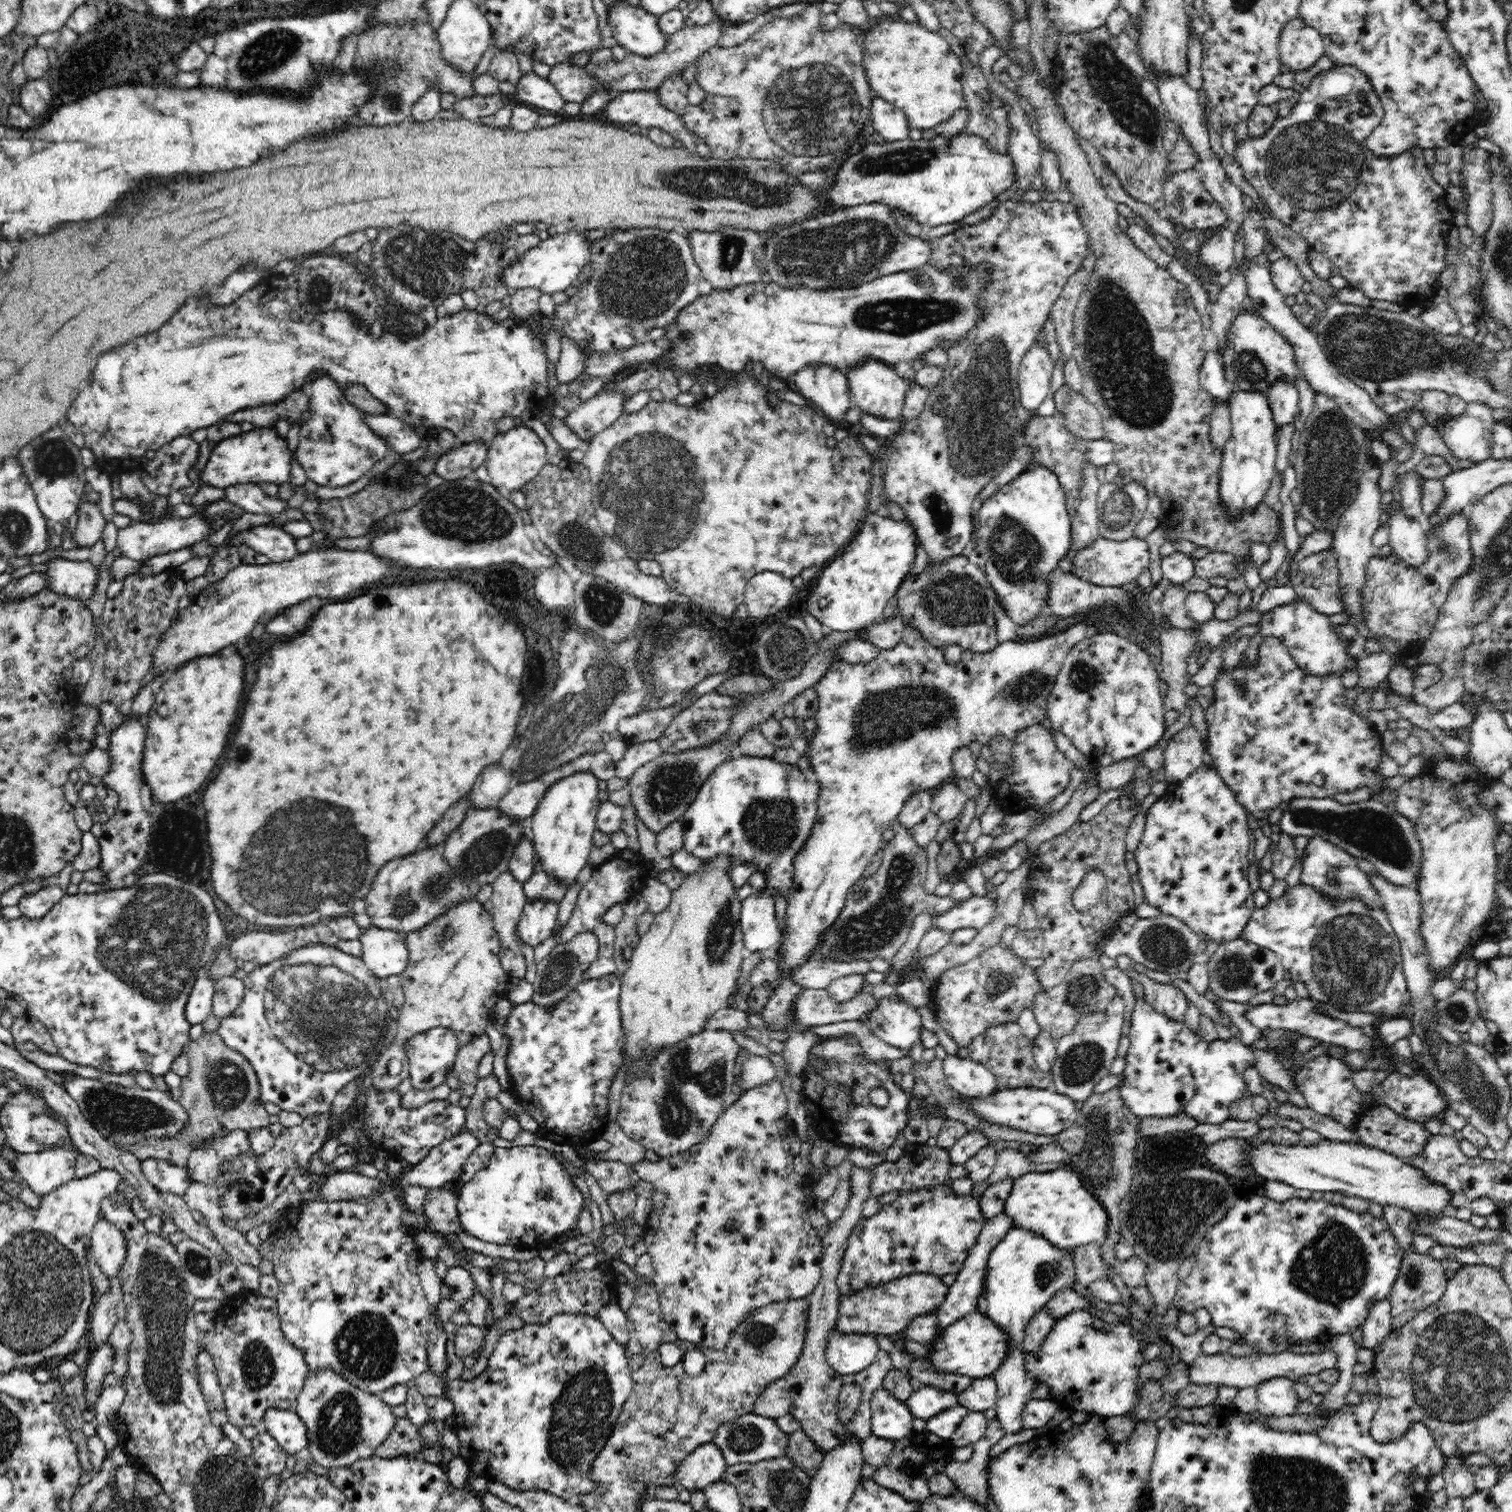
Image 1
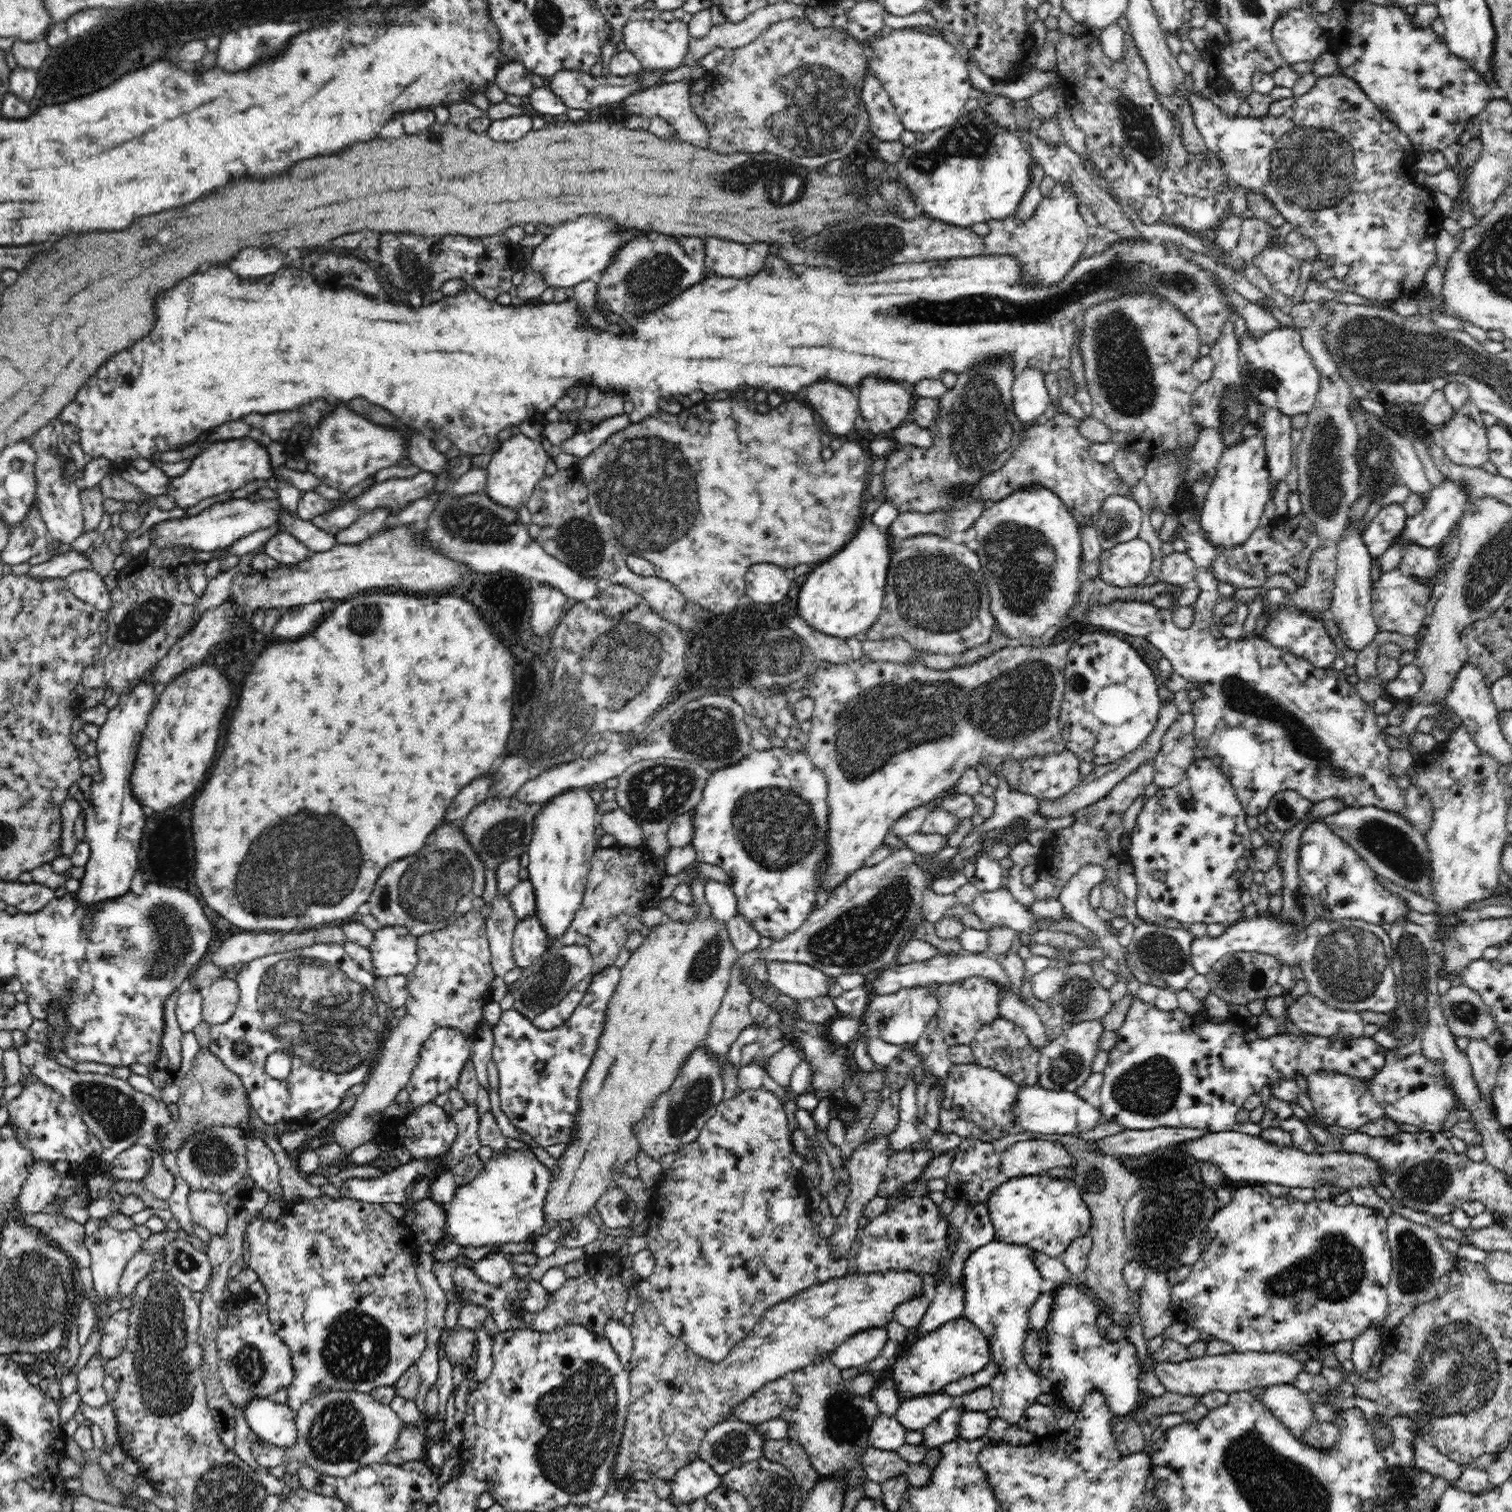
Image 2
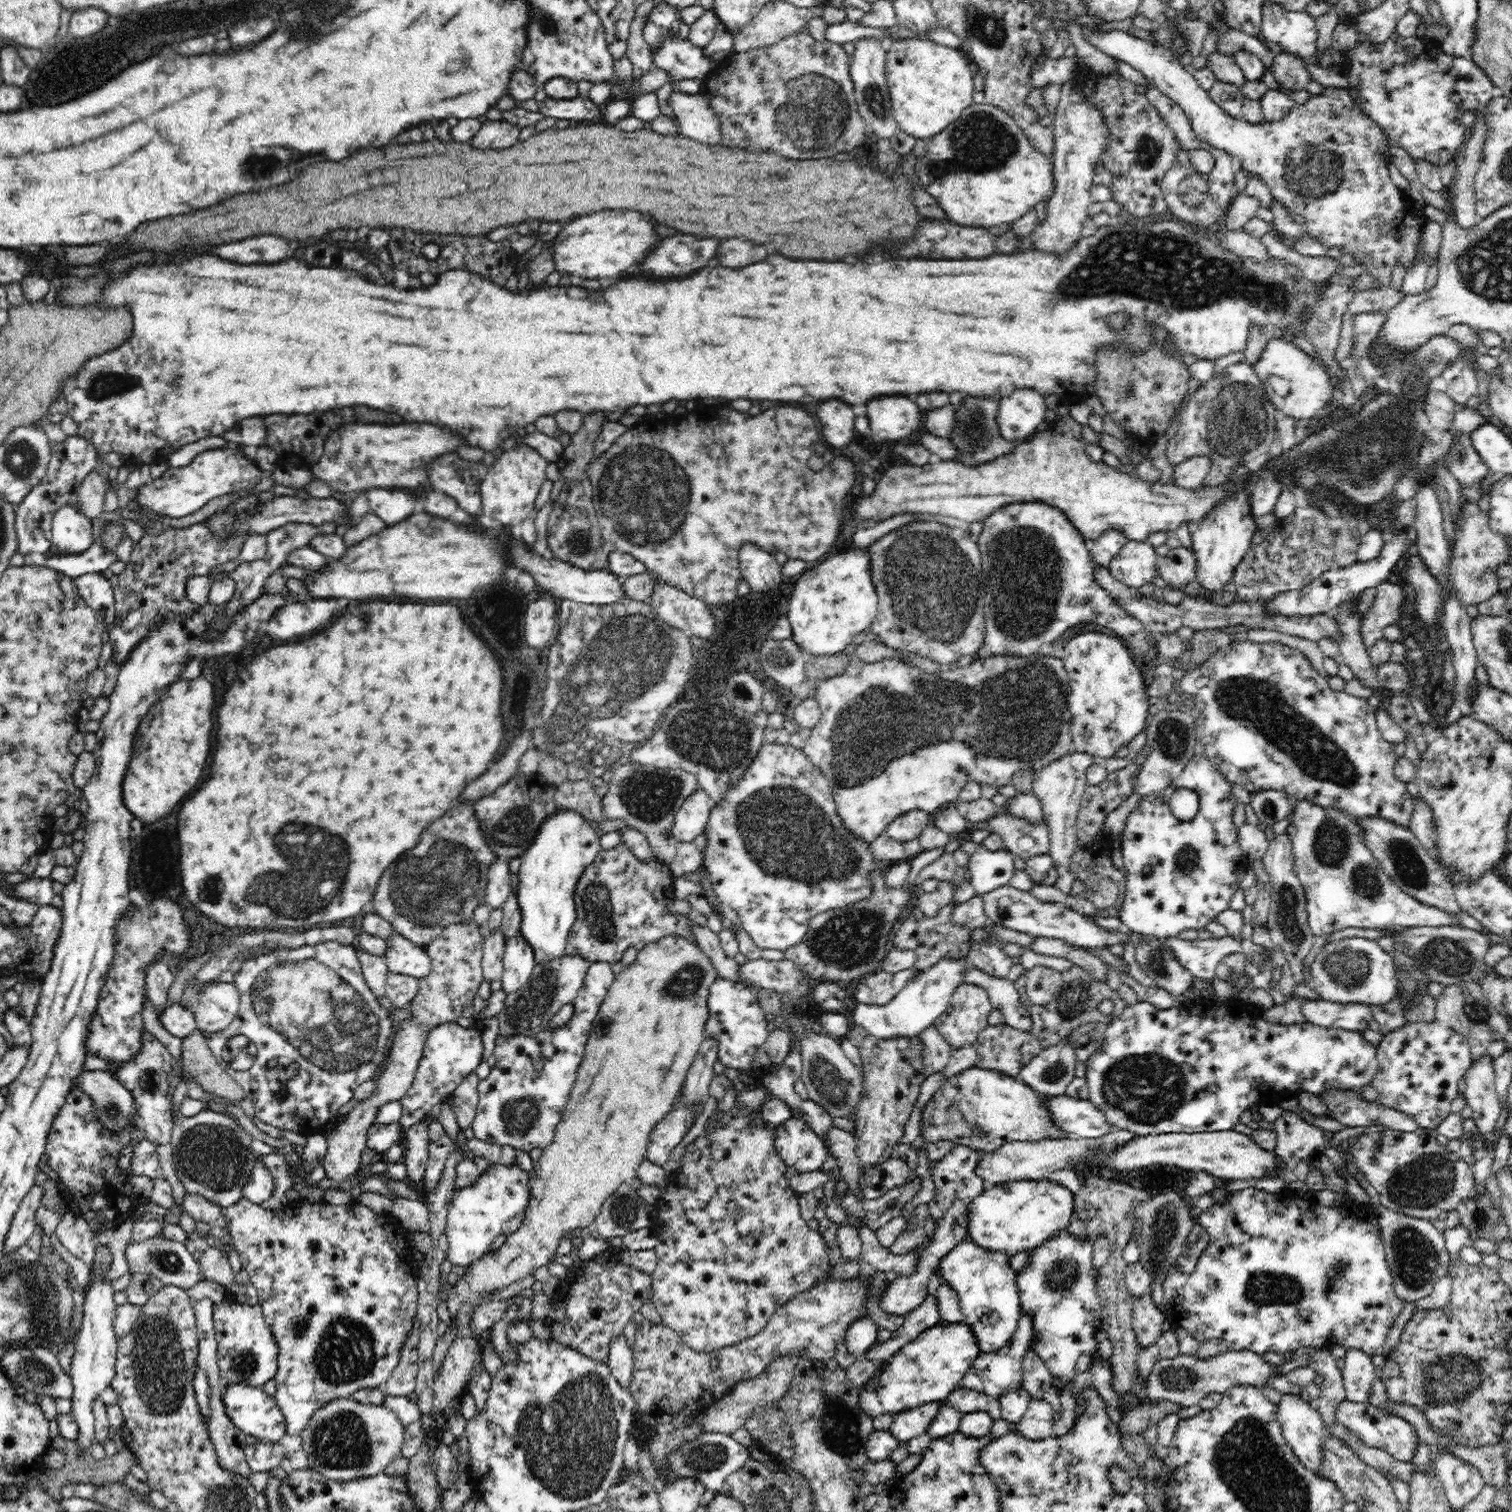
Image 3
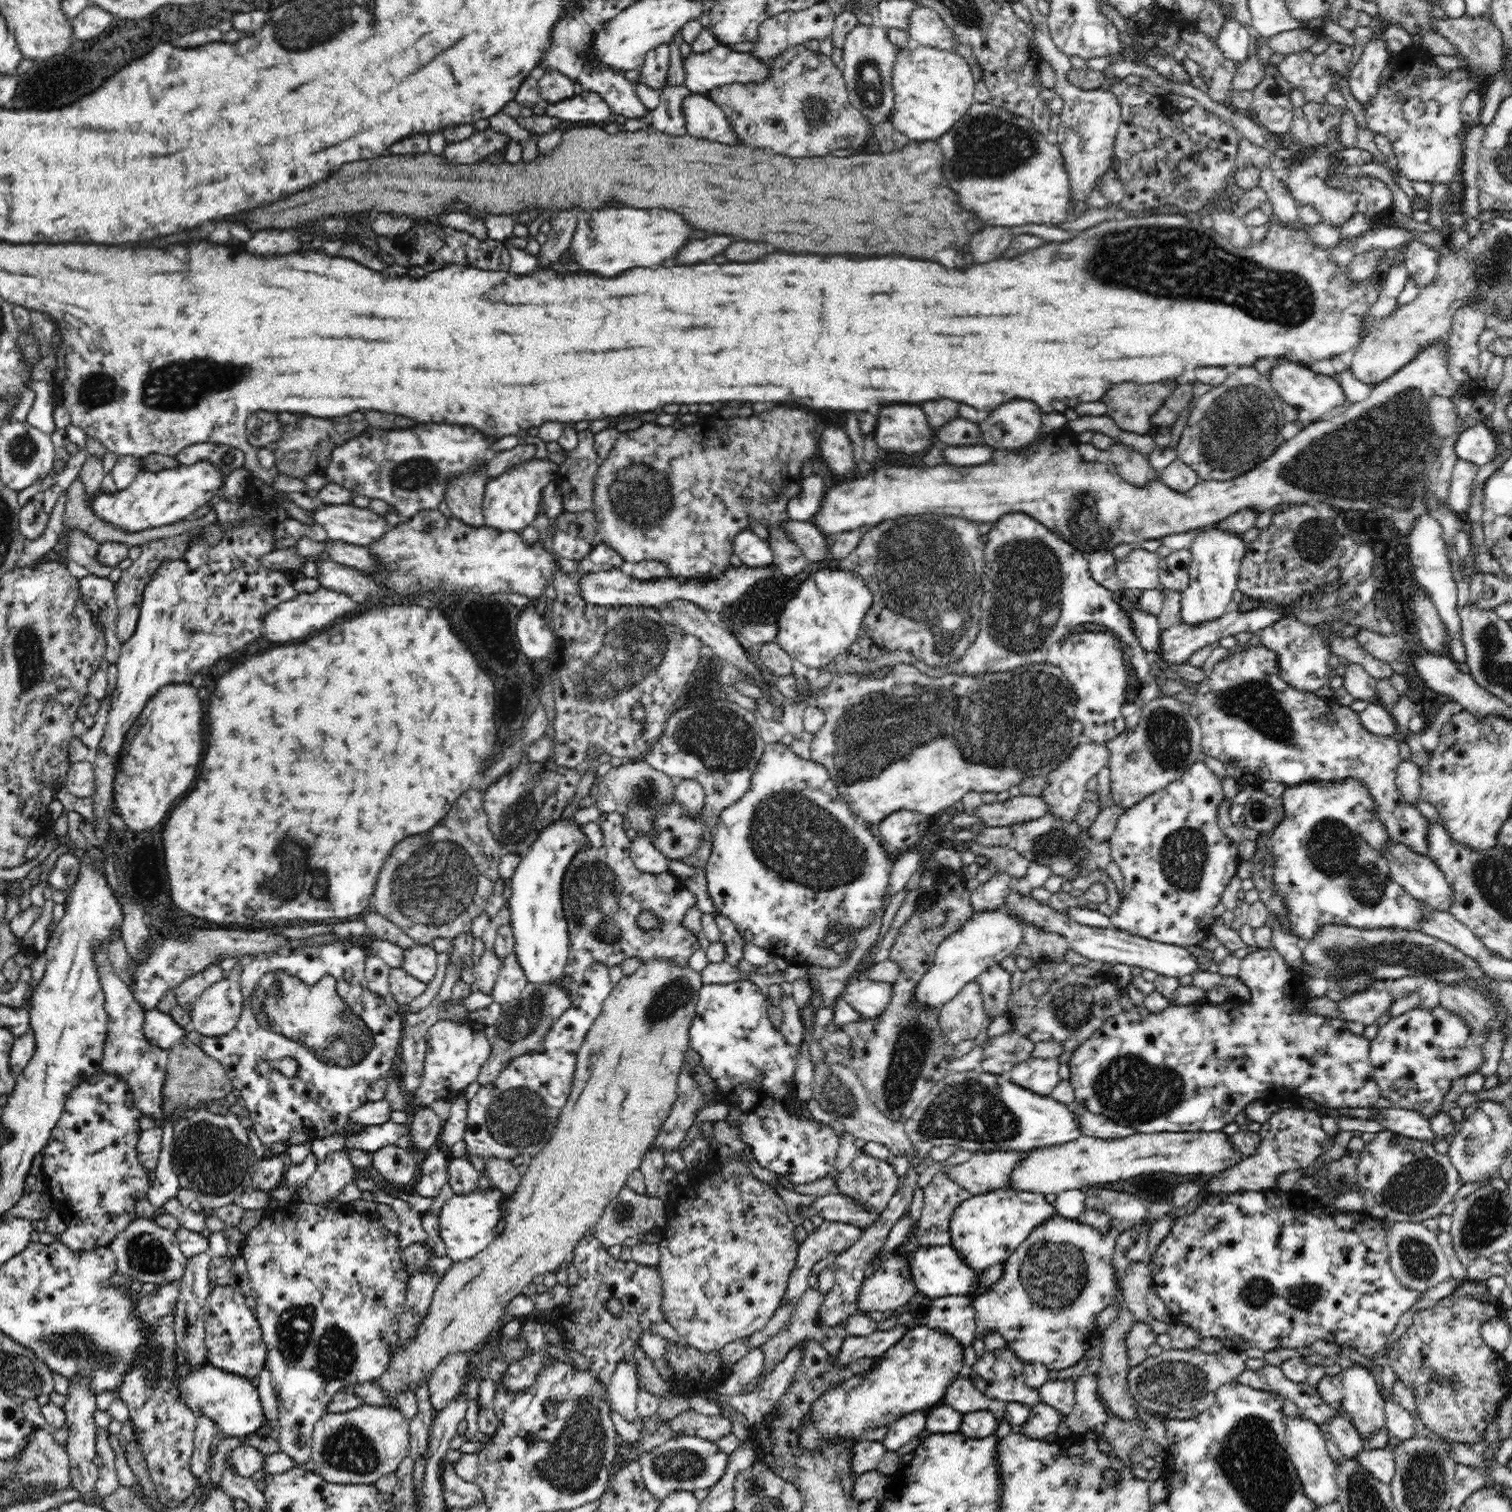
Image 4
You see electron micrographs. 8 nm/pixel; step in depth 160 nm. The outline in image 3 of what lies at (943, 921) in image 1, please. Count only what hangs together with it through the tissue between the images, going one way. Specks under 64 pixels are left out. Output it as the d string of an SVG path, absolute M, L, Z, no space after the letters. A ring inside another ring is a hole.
M1010 885L996 888L993 892L984 894L985 913L990 923L1002 925L1010 930L1025 932L1033 936L1046 938L1058 938L1066 941L1073 947L1086 949L1093 952L1094 949L1109 949L1115 944L1124 946L1132 943L1136 948L1140 943L1147 943L1152 937L1136 935L1125 929L1109 930L1096 925L1093 920L1072 910L1063 903L1042 902L1034 897L1031 892L1017 890Z

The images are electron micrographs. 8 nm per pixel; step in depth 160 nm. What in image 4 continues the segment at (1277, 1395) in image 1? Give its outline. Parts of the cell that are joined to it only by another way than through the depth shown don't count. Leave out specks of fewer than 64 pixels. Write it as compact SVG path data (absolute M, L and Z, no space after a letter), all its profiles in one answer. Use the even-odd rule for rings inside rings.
M1304 1417L1287 1418L1286 1421L1286 1453L1294 1465L1294 1470L1298 1475L1298 1479L1300 1479L1300 1485L1304 1489L1304 1494L1315 1505L1315 1509L1338 1503L1337 1464L1328 1455L1324 1435L1318 1431L1315 1422Z

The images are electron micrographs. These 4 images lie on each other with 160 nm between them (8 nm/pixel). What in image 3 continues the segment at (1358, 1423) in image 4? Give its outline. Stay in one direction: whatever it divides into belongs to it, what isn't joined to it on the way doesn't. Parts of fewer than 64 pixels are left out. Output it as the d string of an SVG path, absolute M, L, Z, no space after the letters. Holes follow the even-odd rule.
M1350 1350L1346 1353L1344 1360L1346 1366L1341 1373L1345 1399L1350 1402L1368 1403L1372 1384L1376 1380L1371 1357L1362 1353L1362 1350Z

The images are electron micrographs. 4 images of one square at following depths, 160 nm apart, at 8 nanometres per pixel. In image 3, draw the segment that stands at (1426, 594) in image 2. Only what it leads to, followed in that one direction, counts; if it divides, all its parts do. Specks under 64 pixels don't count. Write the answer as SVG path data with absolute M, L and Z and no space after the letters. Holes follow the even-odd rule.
M1401 578L1386 580L1376 587L1376 598L1360 622L1360 637L1367 647L1382 638L1382 630L1400 618L1400 606L1404 602Z

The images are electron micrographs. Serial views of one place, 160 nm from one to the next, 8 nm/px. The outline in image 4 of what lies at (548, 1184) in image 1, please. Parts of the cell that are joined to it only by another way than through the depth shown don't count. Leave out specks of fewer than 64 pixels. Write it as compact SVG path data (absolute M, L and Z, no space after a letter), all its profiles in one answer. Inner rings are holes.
M492 1186L486 1192L479 1190L470 1194L451 1196L442 1206L440 1217L440 1237L446 1245L446 1255L453 1262L468 1261L482 1253L493 1241L493 1229L505 1212L500 1210L500 1200L504 1195Z

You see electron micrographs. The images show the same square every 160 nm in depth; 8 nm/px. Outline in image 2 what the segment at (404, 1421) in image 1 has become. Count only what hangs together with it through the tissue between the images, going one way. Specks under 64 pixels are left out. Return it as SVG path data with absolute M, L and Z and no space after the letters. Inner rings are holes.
M403 1426L396 1446L386 1455L385 1462L392 1465L403 1465L407 1462L418 1461L422 1458L429 1445L428 1437L423 1428Z

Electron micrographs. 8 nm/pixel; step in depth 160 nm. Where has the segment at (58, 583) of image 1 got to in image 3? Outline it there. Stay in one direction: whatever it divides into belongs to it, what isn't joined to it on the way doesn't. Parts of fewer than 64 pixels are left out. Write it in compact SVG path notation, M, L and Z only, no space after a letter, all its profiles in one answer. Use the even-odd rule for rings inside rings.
M101 573L83 574L75 578L80 596L98 613L105 626L115 621L115 594L112 583Z

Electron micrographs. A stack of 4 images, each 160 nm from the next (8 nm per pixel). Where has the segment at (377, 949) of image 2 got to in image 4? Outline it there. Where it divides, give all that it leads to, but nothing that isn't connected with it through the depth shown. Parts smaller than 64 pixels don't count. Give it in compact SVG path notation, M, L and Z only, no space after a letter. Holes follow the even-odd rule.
M416 944L404 949L404 962L401 968L420 982L429 983L436 976L437 954L431 945Z

